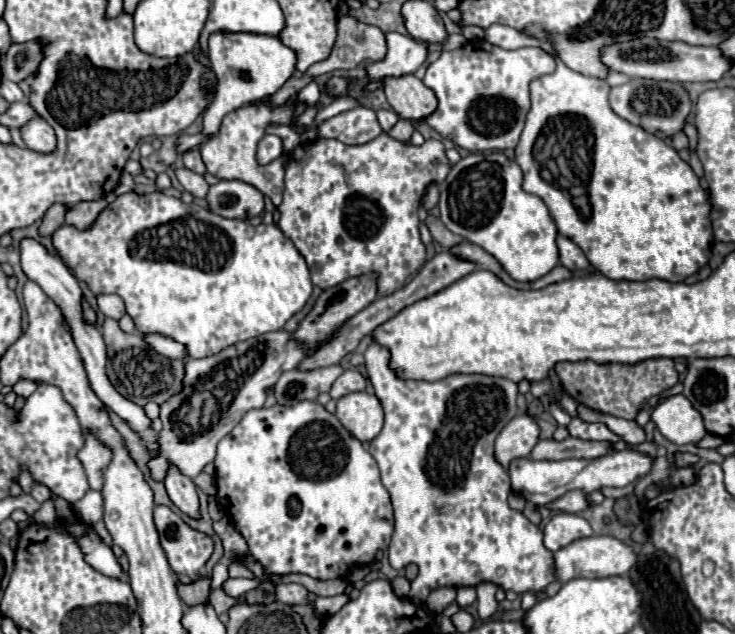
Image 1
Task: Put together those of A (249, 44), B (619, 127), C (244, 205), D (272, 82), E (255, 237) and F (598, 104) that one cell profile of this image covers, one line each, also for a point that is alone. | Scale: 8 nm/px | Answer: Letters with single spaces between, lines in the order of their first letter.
A D
B F
C
E

